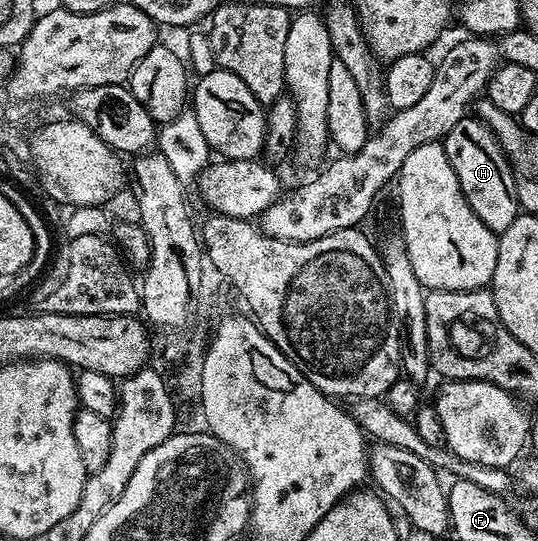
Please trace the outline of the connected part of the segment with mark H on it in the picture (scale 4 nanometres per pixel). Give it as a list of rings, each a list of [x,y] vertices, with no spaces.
[[[467,116],[452,128],[441,141],[444,152],[448,156],[448,164],[452,164],[452,172],[456,172],[456,180],[460,180],[460,188],[476,216],[488,224],[488,228],[500,235],[516,220],[520,213],[518,205],[518,181],[514,179],[514,170],[500,148],[496,136],[486,127],[486,123],[477,116]]]

